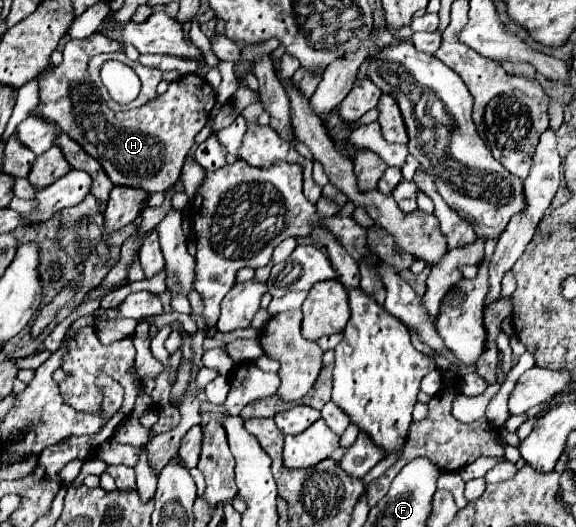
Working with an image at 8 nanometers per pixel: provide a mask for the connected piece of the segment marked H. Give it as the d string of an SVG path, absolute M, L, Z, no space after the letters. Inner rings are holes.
M93 33L81 41L71 39L63 49L63 63L43 71L37 77L39 79L39 107L37 109L43 117L55 121L63 129L63 133L67 133L73 141L77 141L91 157L95 157L103 165L113 185L131 185L137 189L147 189L149 193L167 191L179 179L183 159L193 147L195 135L205 127L209 119L209 109L215 105L215 93L209 91L209 83L203 77L191 73L173 81L163 95L155 97L155 101L147 101L147 105L141 105L131 111L115 113L105 103L99 103L97 93L91 91L89 73L87 73L89 59L97 53L109 53L109 51L123 51L123 47L117 41L103 37L101 33Z

